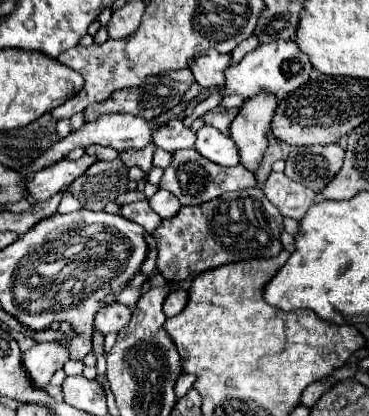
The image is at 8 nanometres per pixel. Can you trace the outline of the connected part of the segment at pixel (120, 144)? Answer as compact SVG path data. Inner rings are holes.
M193 99L187 101L187 103L179 103L179 105L175 105L173 109L169 109L167 113L163 113L163 115L159 115L159 117L155 117L155 119L145 119L145 117L127 115L127 113L107 113L107 115L101 115L101 117L97 117L95 121L85 123L83 127L71 131L65 139L61 139L61 141L57 141L55 145L51 145L51 147L49 147L41 157L37 157L31 165L21 167L21 169L19 169L19 177L25 177L25 181L31 179L37 171L41 171L41 169L45 169L45 167L49 167L49 165L61 161L61 159L63 159L69 151L73 151L75 147L87 149L89 145L103 145L103 147L113 147L113 149L117 149L119 153L123 153L123 151L127 151L127 149L143 149L143 147L147 147L147 145L153 143L153 131L155 131L155 129L159 129L159 127L163 127L165 123L169 123L171 119L175 119L175 117L177 117L181 111L185 111L191 103L193 103Z

